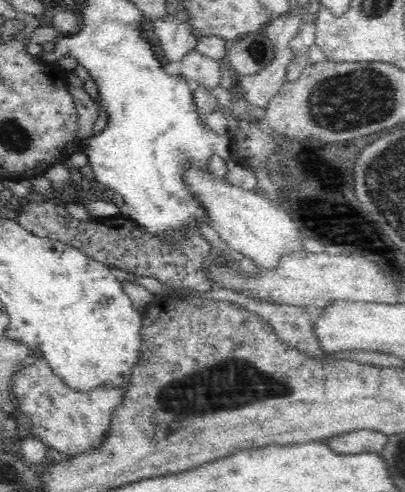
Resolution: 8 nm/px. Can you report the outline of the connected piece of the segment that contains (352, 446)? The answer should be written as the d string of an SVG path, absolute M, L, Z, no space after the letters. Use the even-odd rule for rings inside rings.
M362 429L334 435L328 439L328 446L337 453L380 453L386 442L388 442L387 434Z

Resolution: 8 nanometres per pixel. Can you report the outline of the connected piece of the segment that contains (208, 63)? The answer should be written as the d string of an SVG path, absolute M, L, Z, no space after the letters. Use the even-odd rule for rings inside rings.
M192 49L181 62L181 75L188 81L190 90L195 91L198 86L202 86L212 91L220 84L222 70L214 58L202 55L198 49Z

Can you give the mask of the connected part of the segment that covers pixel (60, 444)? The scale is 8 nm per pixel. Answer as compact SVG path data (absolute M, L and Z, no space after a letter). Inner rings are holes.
M30 348L30 351L34 353L33 361L12 376L12 396L19 407L15 416L20 415L17 422L21 432L36 437L49 448L71 456L98 450L98 446L102 446L102 442L106 440L106 432L110 430L112 413L124 402L126 390L107 384L102 384L90 392L72 390L52 372L39 350ZM28 418L31 420L30 428L26 424Z

